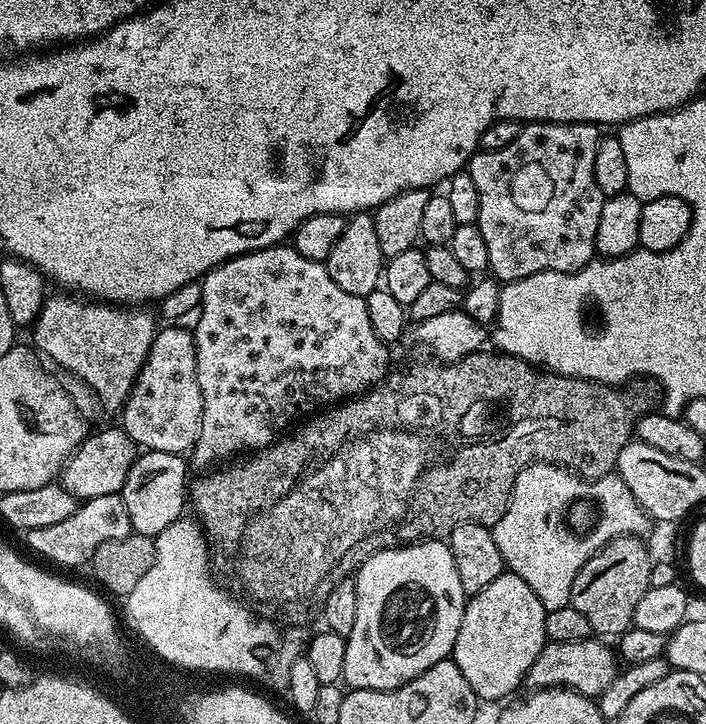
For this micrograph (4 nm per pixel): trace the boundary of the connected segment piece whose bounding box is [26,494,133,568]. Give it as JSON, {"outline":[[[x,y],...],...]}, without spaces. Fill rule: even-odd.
{"outline":[[[102,494],[102,498],[90,498],[83,501],[63,522],[54,526],[42,526],[38,530],[26,533],[28,544],[40,556],[45,556],[52,564],[61,564],[64,568],[76,568],[93,559],[102,546],[102,542],[114,542],[133,535],[130,526],[130,514],[126,514],[126,502],[119,494]]]}

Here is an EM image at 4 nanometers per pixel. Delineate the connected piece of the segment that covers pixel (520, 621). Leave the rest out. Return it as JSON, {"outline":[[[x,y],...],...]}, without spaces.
{"outline":[[[507,570],[490,586],[467,597],[450,659],[462,670],[462,678],[470,682],[477,701],[500,700],[525,683],[534,658],[538,658],[548,640],[544,614],[538,594],[518,574]]]}

